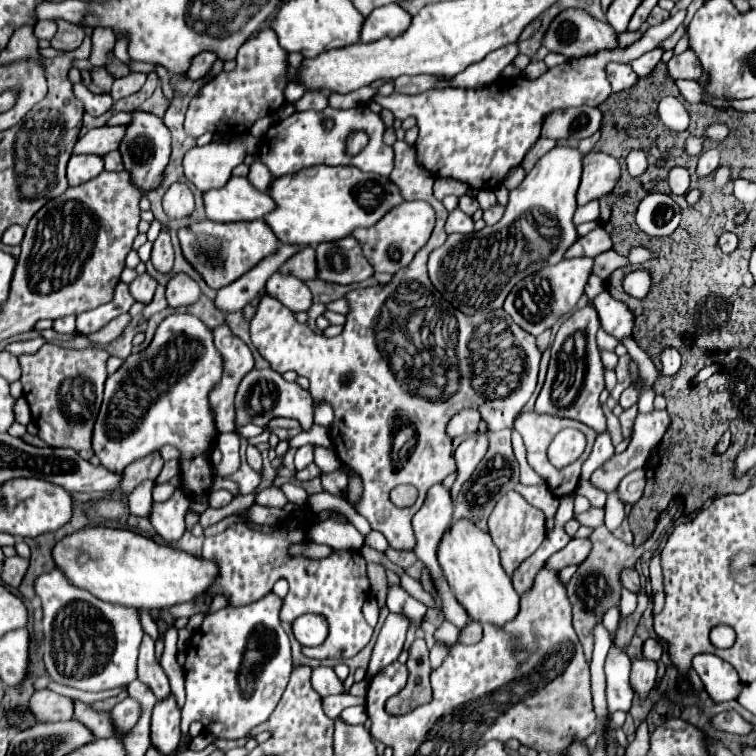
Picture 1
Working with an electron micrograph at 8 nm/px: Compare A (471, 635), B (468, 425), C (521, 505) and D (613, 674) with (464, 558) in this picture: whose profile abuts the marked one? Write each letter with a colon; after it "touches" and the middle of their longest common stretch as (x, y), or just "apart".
A: touches (476, 621)
B: apart
C: touches (499, 555)
D: apart

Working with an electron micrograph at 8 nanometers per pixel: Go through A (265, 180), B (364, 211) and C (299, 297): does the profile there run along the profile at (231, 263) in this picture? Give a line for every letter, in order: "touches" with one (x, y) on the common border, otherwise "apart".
A: apart
B: touches (272, 230)
C: apart

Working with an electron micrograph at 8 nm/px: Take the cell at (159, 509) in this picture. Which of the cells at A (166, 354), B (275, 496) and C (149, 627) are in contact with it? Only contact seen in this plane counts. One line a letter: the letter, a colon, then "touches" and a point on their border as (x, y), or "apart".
A: touches (185, 494)
B: apart
C: apart

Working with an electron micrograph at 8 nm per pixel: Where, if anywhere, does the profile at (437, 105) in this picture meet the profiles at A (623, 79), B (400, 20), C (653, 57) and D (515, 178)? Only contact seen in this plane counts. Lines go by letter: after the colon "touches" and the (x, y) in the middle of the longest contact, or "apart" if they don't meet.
A: touches (607, 73)
B: apart
C: touches (645, 53)
D: touches (509, 171)

